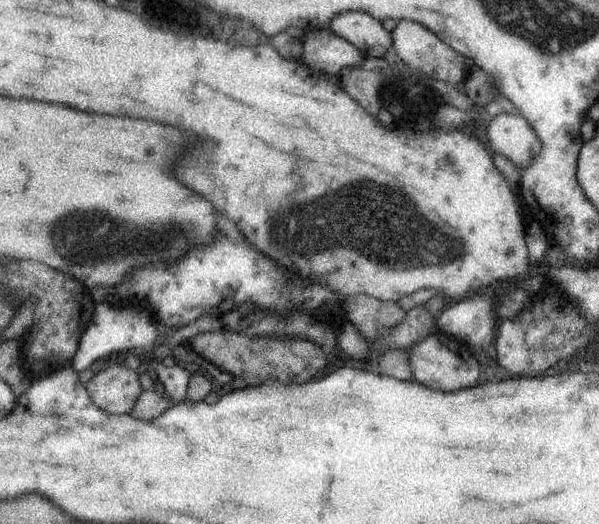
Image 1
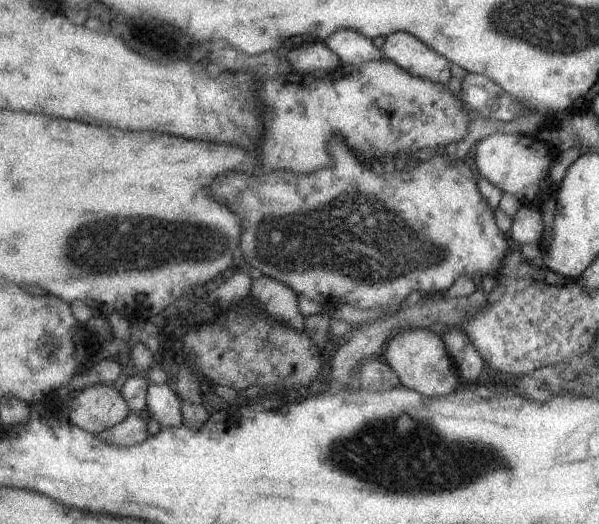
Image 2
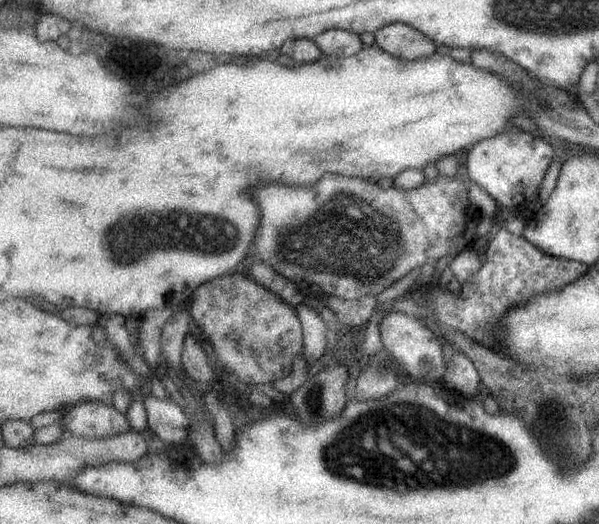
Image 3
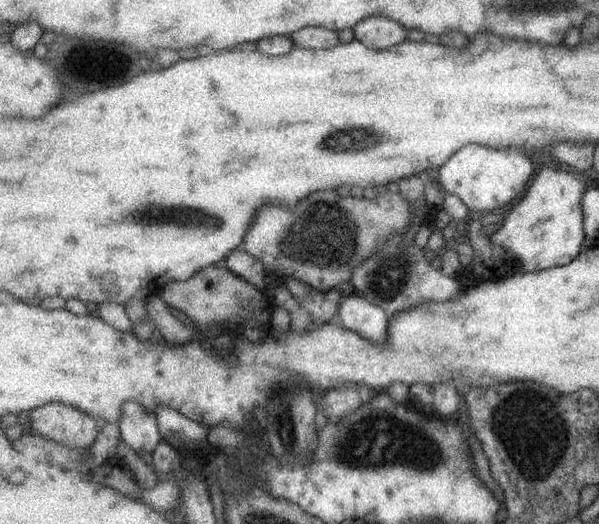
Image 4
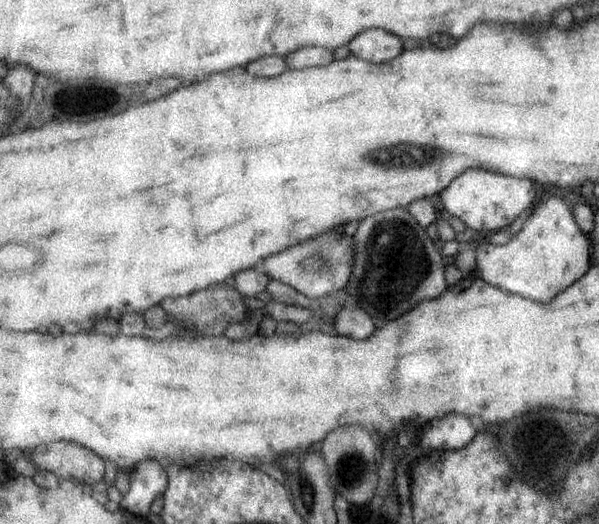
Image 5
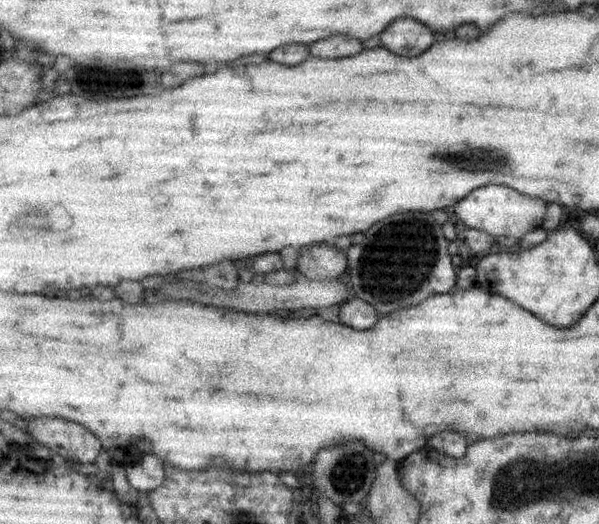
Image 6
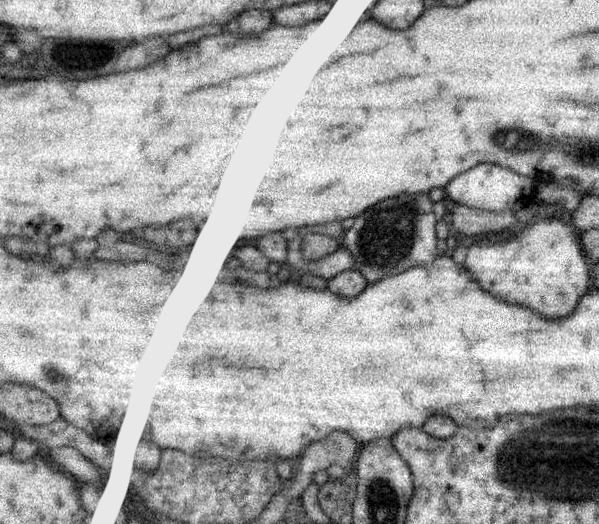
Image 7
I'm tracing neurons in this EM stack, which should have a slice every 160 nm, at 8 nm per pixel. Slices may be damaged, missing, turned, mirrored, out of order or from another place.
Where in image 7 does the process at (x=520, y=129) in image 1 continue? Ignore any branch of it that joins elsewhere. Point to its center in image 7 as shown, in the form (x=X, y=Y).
(x=490, y=188)

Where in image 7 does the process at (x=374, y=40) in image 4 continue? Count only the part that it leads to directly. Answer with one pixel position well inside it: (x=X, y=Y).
(x=401, y=6)

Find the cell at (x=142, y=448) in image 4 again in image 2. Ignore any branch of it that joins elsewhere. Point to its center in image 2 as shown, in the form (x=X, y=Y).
(x=165, y=405)

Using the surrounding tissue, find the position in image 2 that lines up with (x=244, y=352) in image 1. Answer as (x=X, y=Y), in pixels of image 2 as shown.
(x=236, y=364)

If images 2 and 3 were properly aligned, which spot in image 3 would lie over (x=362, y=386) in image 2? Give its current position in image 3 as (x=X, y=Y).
(x=364, y=385)

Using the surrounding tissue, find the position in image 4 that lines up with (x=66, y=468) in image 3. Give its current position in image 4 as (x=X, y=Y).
(x=40, y=462)

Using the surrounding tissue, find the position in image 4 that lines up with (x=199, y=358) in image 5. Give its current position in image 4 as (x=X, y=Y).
(x=188, y=332)

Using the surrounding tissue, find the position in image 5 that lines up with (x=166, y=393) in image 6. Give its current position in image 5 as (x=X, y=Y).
(x=161, y=411)

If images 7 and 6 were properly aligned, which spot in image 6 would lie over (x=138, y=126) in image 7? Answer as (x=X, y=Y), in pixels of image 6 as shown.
(x=164, y=158)

